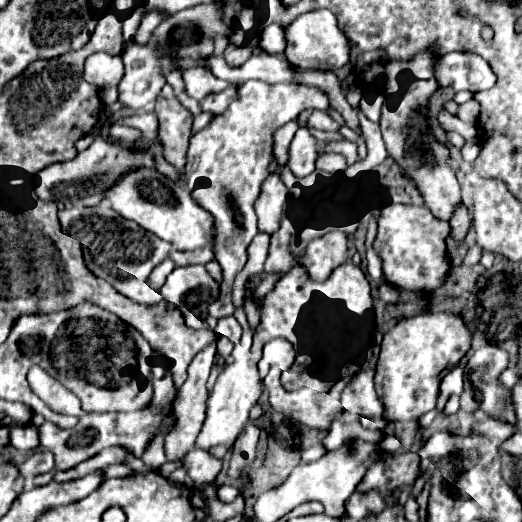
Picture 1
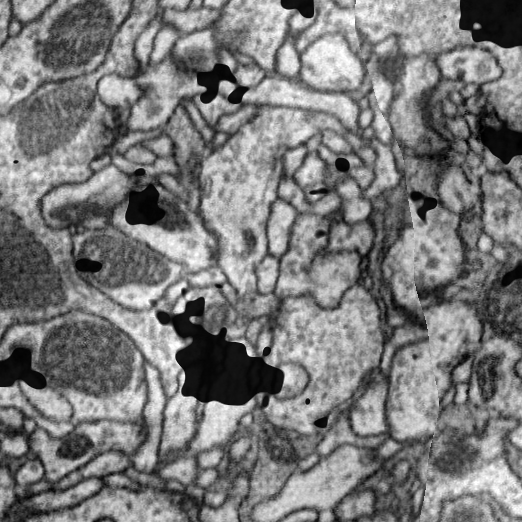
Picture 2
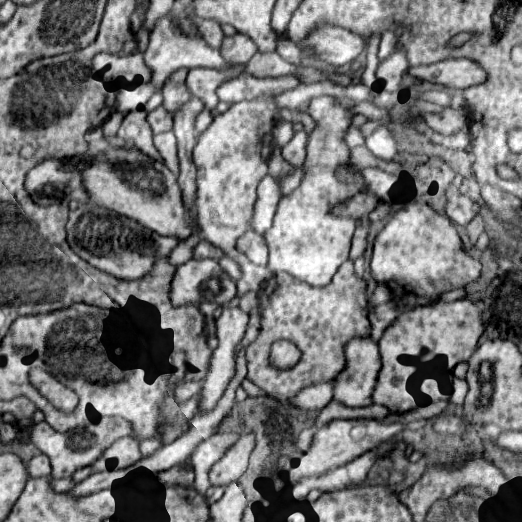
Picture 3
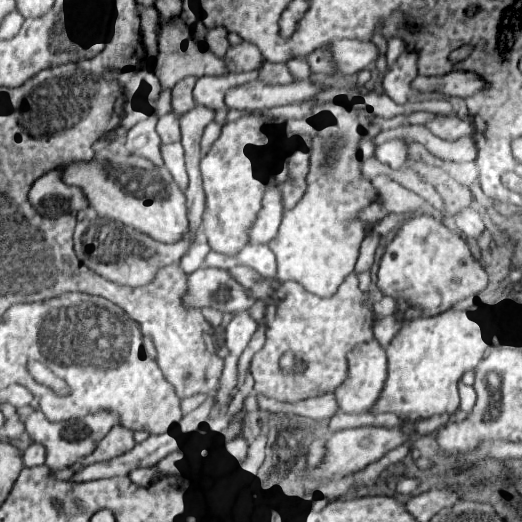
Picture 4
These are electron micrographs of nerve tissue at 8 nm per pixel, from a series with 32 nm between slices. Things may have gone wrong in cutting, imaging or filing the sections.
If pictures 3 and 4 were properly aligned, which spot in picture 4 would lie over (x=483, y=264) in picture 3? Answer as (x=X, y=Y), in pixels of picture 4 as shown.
(x=490, y=274)

